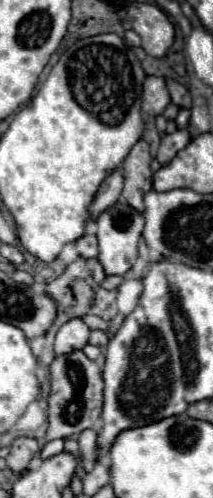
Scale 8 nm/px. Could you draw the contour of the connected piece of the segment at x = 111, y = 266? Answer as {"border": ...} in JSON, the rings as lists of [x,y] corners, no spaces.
{"border":[[[116,204],[100,214],[96,224],[100,246],[98,260],[104,268],[104,274],[124,276],[138,256],[138,240],[144,228],[142,216],[128,204]]]}

